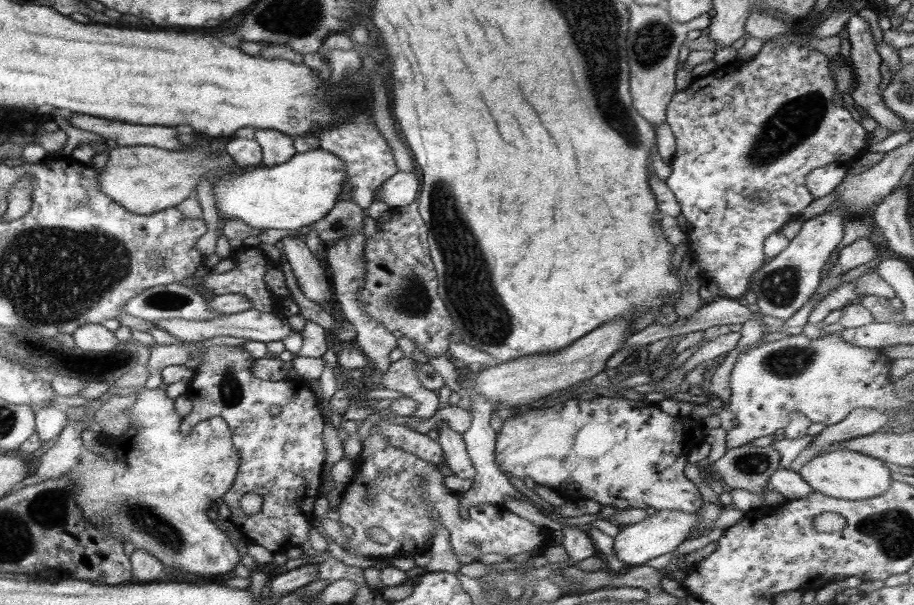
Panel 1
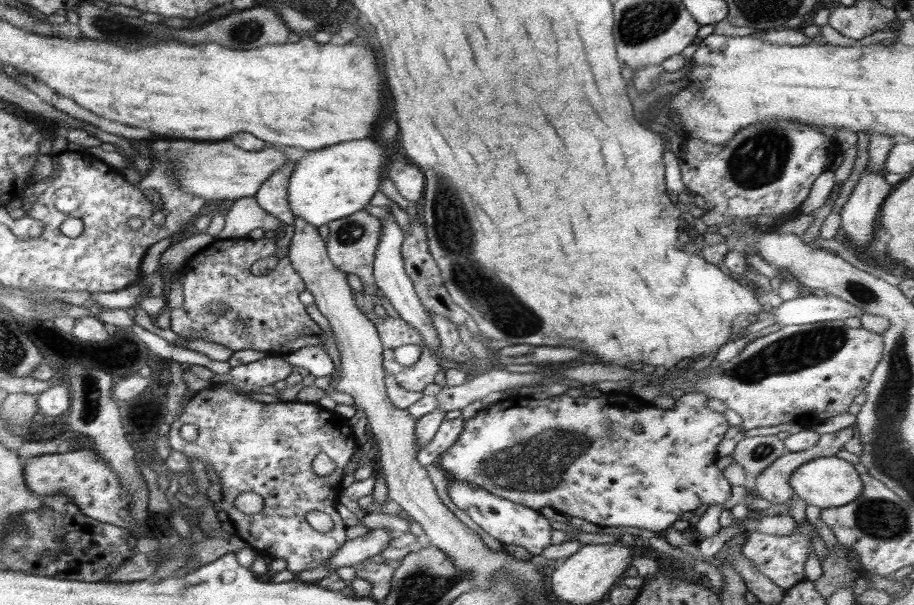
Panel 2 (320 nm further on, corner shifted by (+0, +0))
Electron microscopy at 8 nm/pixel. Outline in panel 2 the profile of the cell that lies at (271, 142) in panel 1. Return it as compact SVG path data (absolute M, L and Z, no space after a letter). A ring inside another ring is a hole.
M286 148L284 152L288 152L287 164L266 179L253 197L262 210L275 216L283 223L292 225L294 224L295 216L287 201L287 186L296 163L307 151L301 148Z

